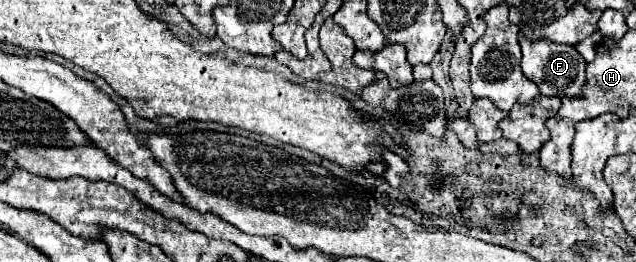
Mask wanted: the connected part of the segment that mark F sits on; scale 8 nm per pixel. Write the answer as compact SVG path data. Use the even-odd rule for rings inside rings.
M521 37L521 69L527 79L537 83L539 91L547 97L581 97L581 89L585 83L585 59L577 53L573 45L557 45L553 41L529 41Z

